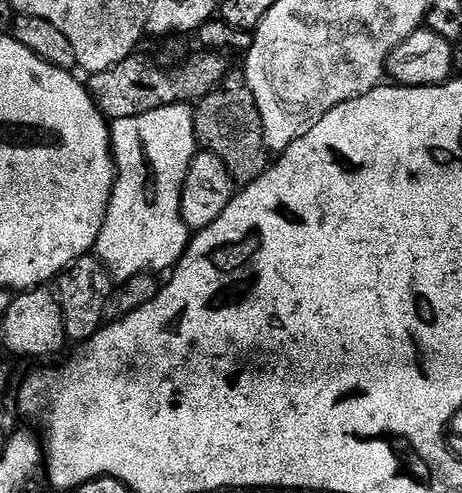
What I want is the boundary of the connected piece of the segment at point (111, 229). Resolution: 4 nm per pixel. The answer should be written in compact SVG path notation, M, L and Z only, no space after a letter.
M172 104L159 110L135 114L135 118L112 121L113 160L117 163L117 177L113 183L103 230L99 230L95 255L105 263L105 268L114 281L135 278L135 274L144 272L168 273L189 246L191 230L181 217L181 195L187 170L199 151L193 114L194 109L189 104Z

